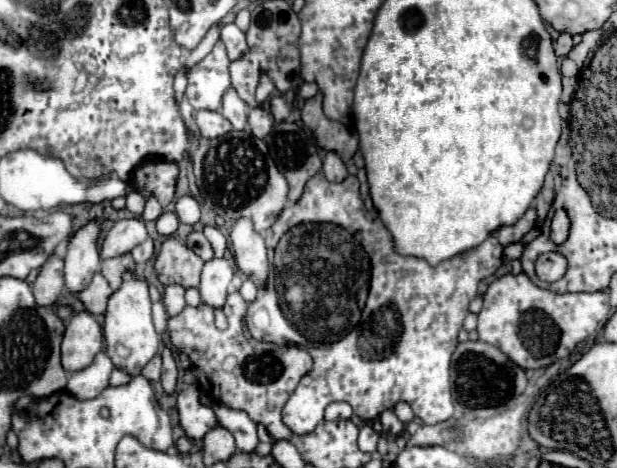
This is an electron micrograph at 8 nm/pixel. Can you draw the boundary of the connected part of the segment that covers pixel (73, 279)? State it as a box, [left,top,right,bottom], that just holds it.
[65,221,101,295]

